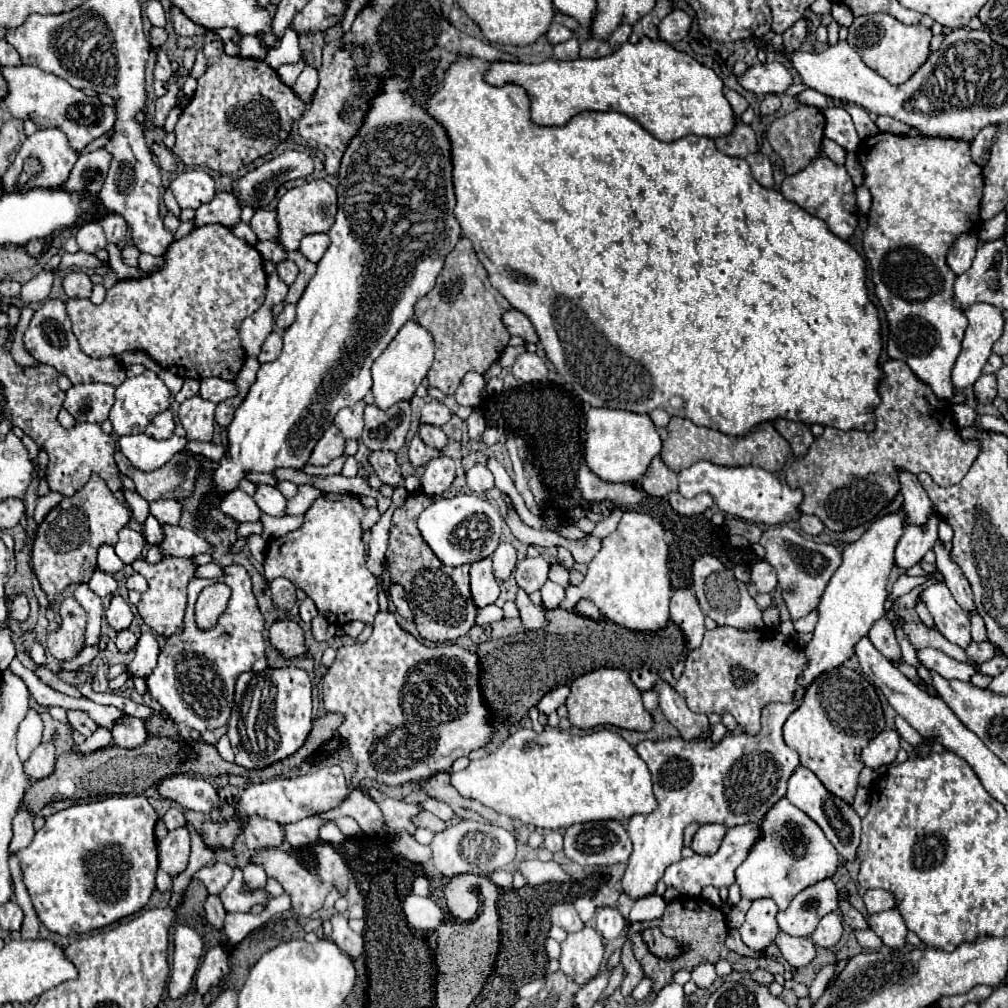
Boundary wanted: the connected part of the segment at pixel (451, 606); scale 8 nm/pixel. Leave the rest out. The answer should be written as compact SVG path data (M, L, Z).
M409 492L403 506L393 512L389 548L385 552L385 560L389 562L391 580L405 588L405 598L413 610L413 622L421 638L431 642L453 642L471 630L479 608L475 606L469 590L469 564L457 568L441 564L439 558L423 540L423 536L419 534L417 528L419 514L435 500L437 498L427 496L425 492L417 494Z

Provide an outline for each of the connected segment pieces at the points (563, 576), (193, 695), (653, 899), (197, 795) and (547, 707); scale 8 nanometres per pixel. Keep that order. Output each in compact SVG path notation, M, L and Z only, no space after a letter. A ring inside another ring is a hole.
M549 562L549 580L567 588L569 586L569 572L559 562Z
M243 566L223 568L225 576L209 580L197 578L189 584L189 600L185 612L185 630L167 638L159 652L159 662L147 676L147 688L151 696L163 706L167 716L175 724L183 724L197 732L213 730L229 720L233 706L235 680L241 672L247 672L251 664L263 656L263 616L257 608L257 600L251 590L251 578ZM215 582L227 584L233 592L227 610L219 616L211 630L199 630L195 622L195 602L205 586Z
M651 894L647 898L639 898L635 900L633 908L631 908L631 914L629 914L629 922L643 922L643 920L657 920L663 916L665 912L665 906L667 902L657 896L657 894Z
M173 774L163 780L159 780L153 786L161 798L169 802L177 802L187 810L195 812L211 812L213 808L219 808L225 800L219 798L217 790L203 780L203 778L191 778L187 774Z
M559 686L559 688L547 692L547 694L539 700L537 710L539 710L541 714L547 714L547 716L549 716L549 714L553 714L561 704L565 704L567 696L569 696L569 686Z

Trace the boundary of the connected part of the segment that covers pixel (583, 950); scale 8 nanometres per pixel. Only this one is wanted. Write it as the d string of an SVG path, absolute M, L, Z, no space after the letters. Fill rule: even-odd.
M583 926L579 932L571 932L561 942L559 964L561 970L577 984L585 984L597 976L603 954L603 936L595 928Z

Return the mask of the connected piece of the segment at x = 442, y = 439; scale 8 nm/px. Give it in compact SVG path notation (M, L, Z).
M421 424L419 426L419 438L431 446L431 448L439 448L443 450L443 446L447 444L447 436L443 434L443 430L439 426L427 426L427 424Z

